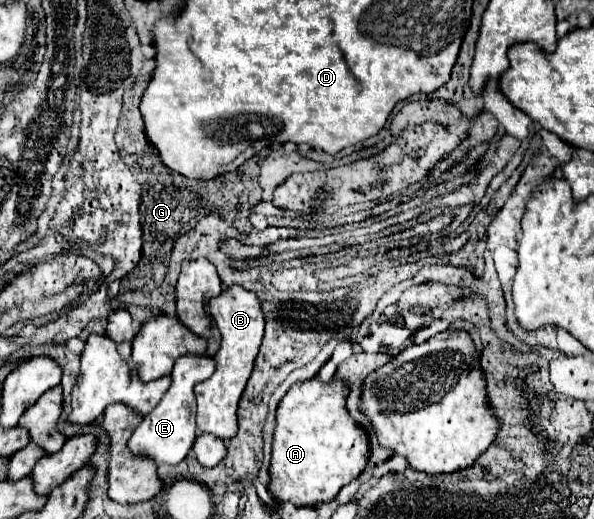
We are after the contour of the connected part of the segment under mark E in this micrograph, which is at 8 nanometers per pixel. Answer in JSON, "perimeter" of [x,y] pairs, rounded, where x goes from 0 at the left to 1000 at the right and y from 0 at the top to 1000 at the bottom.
{"perimeter":[[[311,682],[301,686],[301,694],[291,705],[288,728],[291,740],[271,767],[271,775],[241,805],[241,813],[231,821],[227,836],[217,848],[217,863],[227,875],[254,879],[264,894],[301,894],[315,871],[322,867],[328,844],[332,844],[332,821],[328,821],[328,759],[325,744],[332,736],[348,732],[362,713],[362,697],[355,686],[332,686],[332,682]]]}

